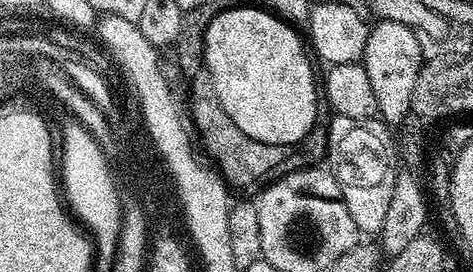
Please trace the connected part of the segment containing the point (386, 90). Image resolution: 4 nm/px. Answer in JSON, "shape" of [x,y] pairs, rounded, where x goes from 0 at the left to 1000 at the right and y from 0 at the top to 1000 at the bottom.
{"shape":[[[808,70],[795,88],[795,103],[791,92],[776,121],[763,232],[772,272],[780,272],[780,301],[797,360],[799,423],[820,460],[835,463],[852,423],[860,426],[869,412],[873,331],[884,265],[892,257],[899,224],[899,195],[894,199],[894,176],[886,165],[888,121],[865,92]]]}

